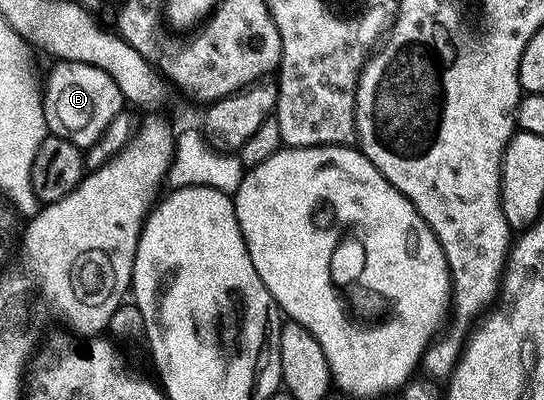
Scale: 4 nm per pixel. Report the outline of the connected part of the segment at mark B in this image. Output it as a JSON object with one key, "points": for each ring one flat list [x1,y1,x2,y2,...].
{"points":[[58,60,55,68,46,76,46,88,41,93,42,113,44,118,53,118,54,124,62,120,62,124,98,124,105,128,118,112,123,111,124,101,120,94,120,86,104,70,92,66,88,62,72,62]]}

